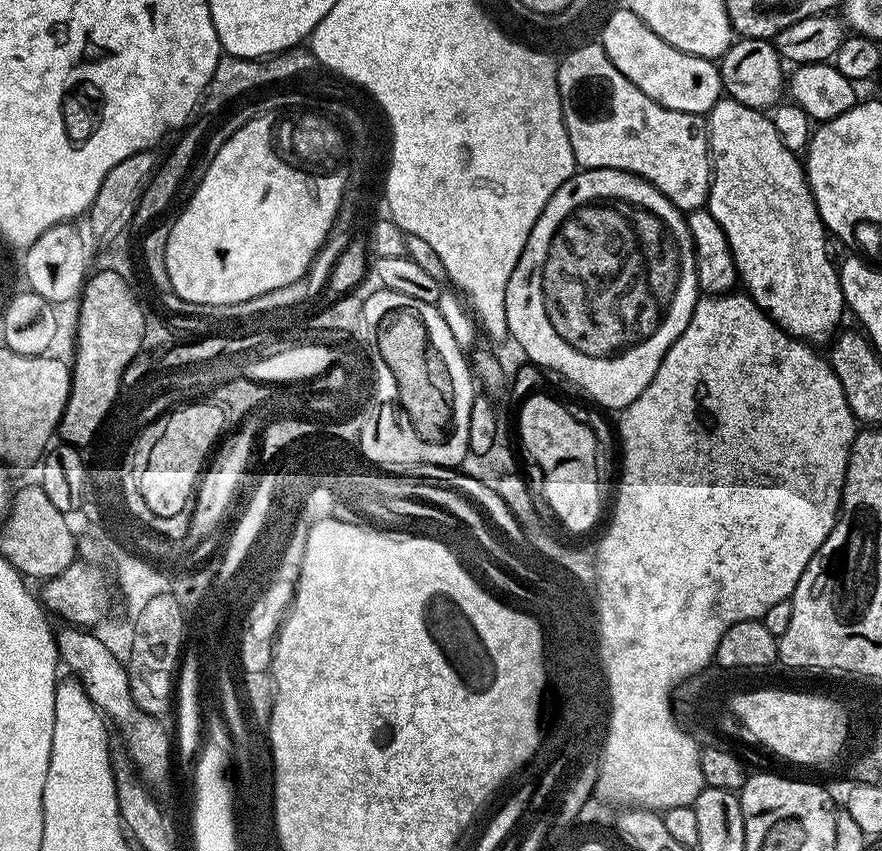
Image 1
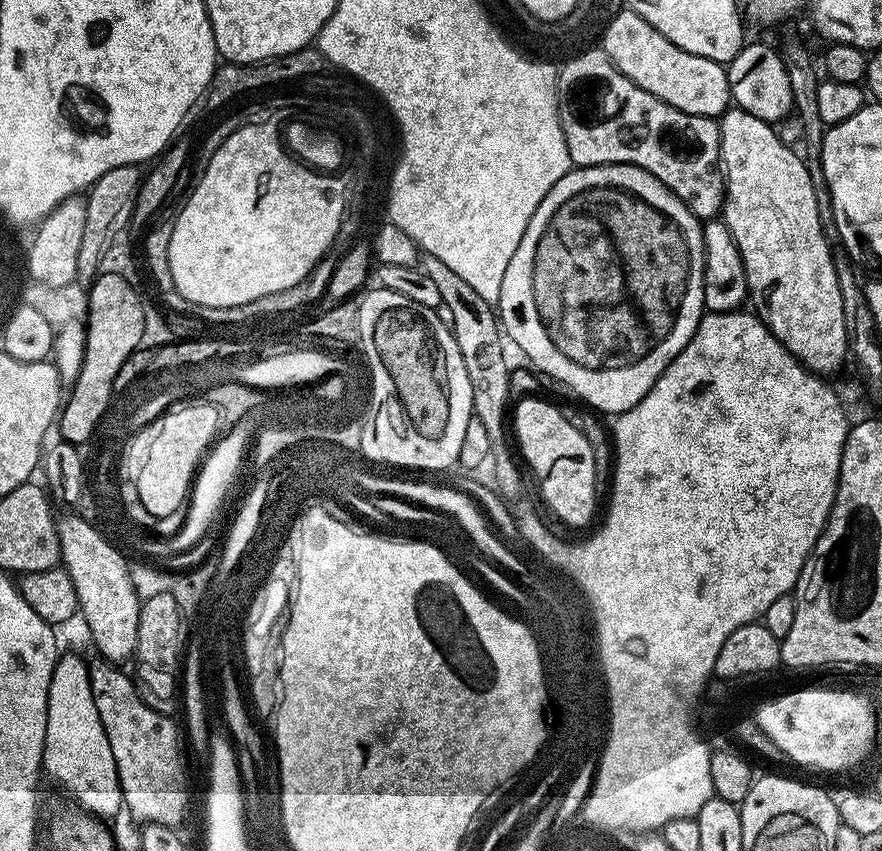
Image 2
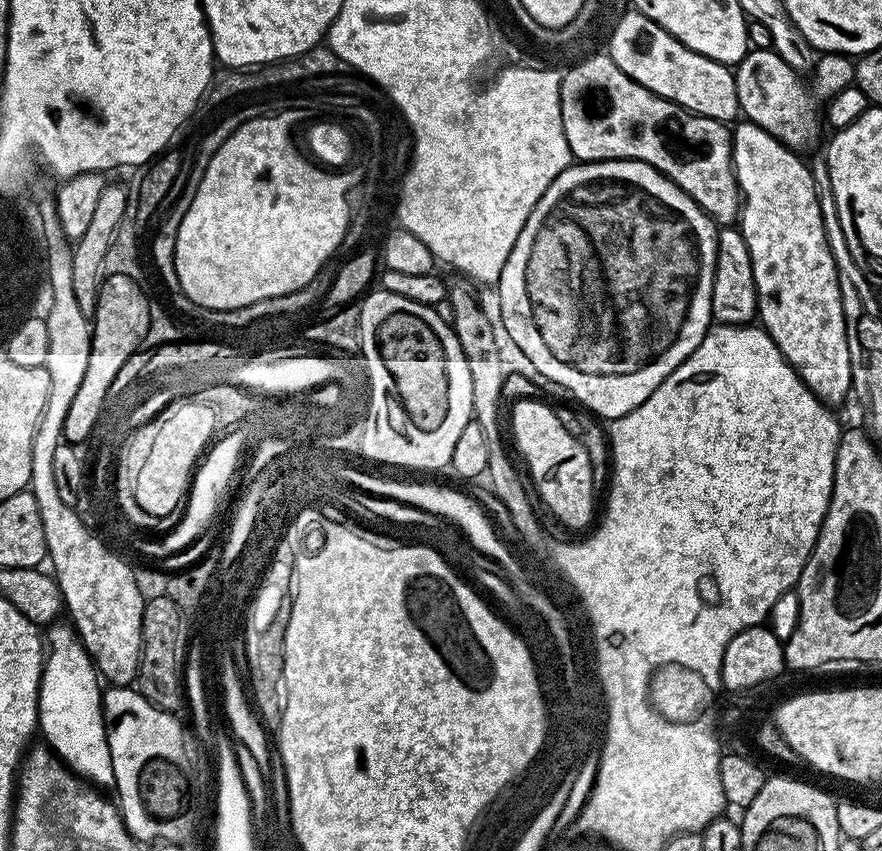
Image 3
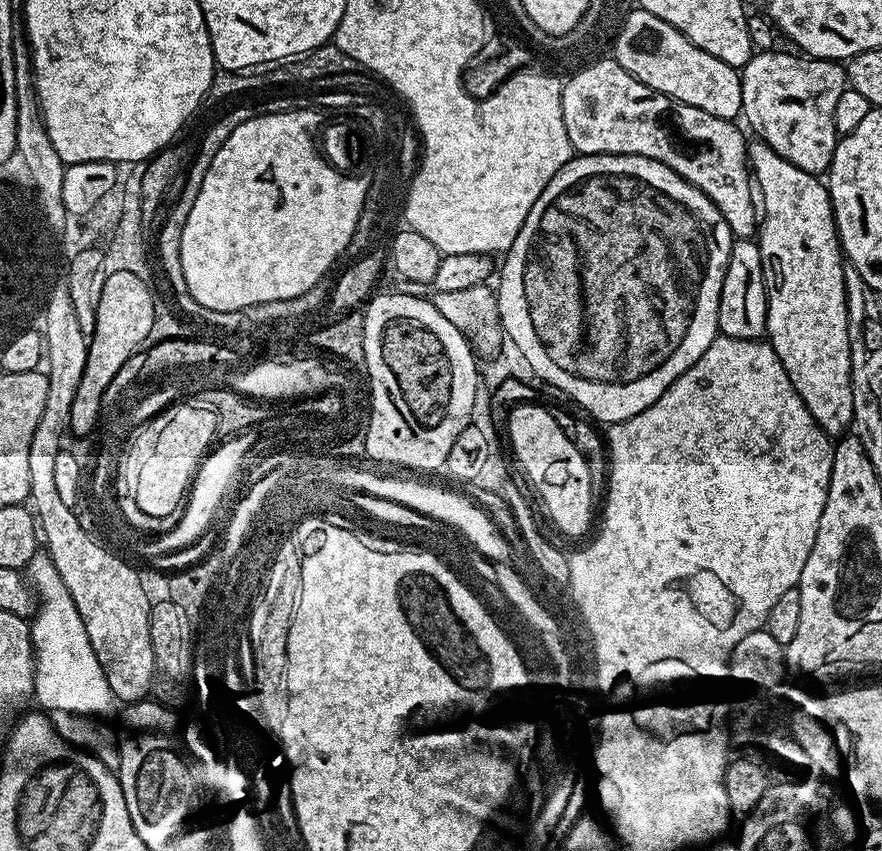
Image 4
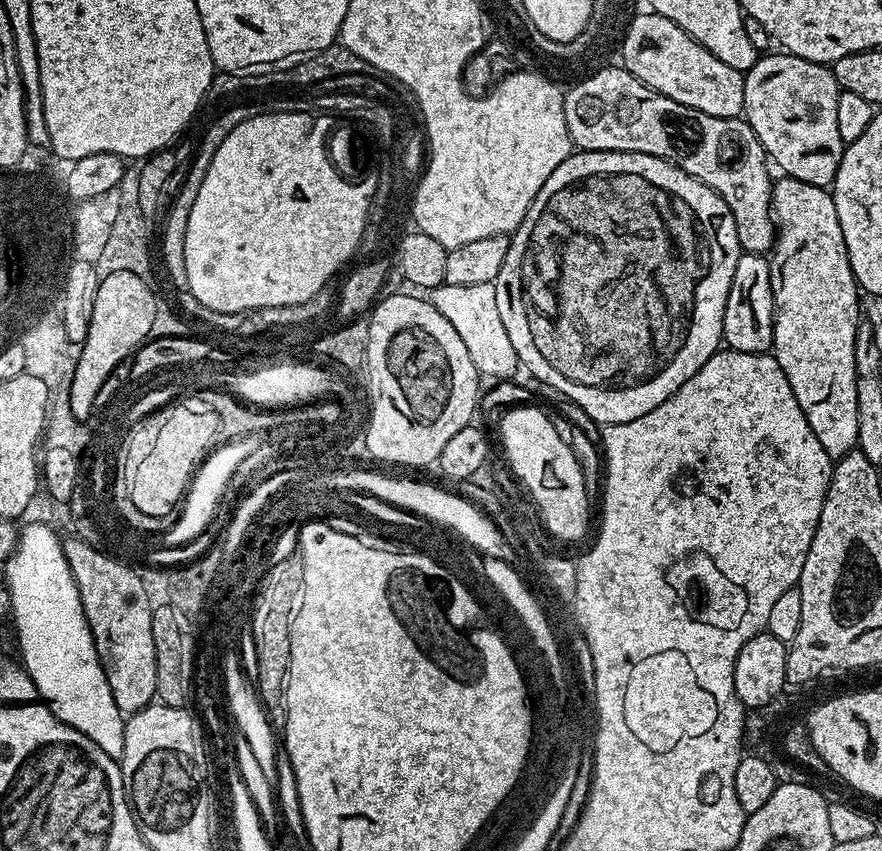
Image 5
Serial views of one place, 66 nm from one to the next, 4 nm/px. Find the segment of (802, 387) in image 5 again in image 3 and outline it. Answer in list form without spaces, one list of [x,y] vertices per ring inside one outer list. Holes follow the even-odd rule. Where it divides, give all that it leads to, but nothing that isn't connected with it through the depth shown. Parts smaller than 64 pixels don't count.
[[[751,122],[737,123],[731,129],[732,134],[732,169],[736,175],[736,184],[740,187],[740,215],[738,217],[738,227],[742,238],[746,238],[746,250],[750,250],[750,262],[754,266],[754,286],[756,287],[756,310],[759,323],[765,332],[774,338],[778,350],[787,360],[792,363],[792,369],[799,374],[802,382],[813,394],[829,406],[837,406],[844,399],[849,398],[852,392],[850,353],[847,349],[847,326],[846,318],[843,317],[842,294],[839,293],[838,274],[835,272],[834,258],[831,256],[831,248],[827,245],[826,230],[823,229],[822,212],[819,209],[818,195],[815,193],[814,178],[811,176],[809,165],[803,160],[800,161],[795,151],[789,148],[778,138],[774,138],[762,126]]]

